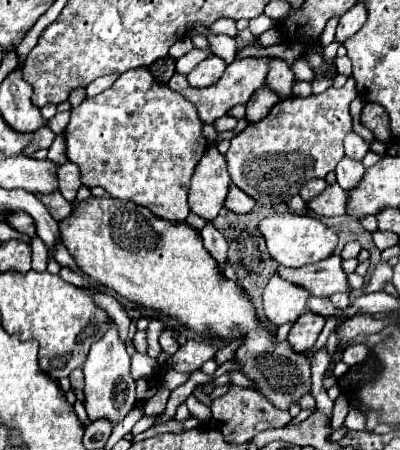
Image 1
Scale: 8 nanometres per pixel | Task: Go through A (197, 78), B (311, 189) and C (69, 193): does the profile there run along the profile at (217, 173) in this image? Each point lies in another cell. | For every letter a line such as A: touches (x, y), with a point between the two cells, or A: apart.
A: apart
B: apart
C: apart

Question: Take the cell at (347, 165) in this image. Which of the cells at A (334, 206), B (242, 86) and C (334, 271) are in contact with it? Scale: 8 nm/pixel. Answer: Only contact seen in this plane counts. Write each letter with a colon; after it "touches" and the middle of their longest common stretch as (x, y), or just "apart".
A: touches (341, 186)
B: apart
C: apart

